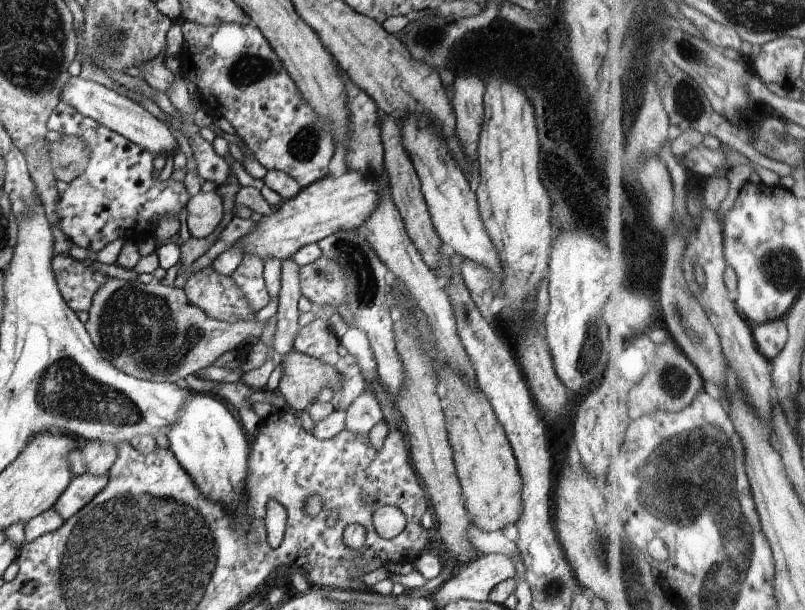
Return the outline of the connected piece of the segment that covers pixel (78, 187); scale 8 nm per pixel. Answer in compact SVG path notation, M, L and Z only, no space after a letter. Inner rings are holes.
M62 101L55 106L47 128L48 131L84 140L84 144L90 148L88 168L69 182L68 188L62 194L58 193L56 200L56 228L68 240L72 240L72 244L98 252L118 238L146 240L154 232L150 227L154 226L156 230L164 217L175 216L180 222L181 210L187 207L190 194L182 182L171 178L160 182L152 176L155 174L153 160L156 157L152 152L96 120L82 116L70 104Z

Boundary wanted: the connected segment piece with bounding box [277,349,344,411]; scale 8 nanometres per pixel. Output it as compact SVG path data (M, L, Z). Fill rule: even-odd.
M295 349L294 352L288 352L286 356L278 358L277 362L279 363L279 361L284 374L282 374L282 380L280 380L277 390L280 395L284 396L286 404L297 411L305 410L312 402L316 402L323 387L329 387L332 392L336 392L340 388L340 380L344 380L344 378L340 378L337 365L324 364L324 362Z

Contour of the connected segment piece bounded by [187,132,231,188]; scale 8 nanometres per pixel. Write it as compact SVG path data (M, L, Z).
M199 132L187 138L196 159L198 175L205 181L214 182L218 188L228 184L230 166L213 150L212 142L204 140Z

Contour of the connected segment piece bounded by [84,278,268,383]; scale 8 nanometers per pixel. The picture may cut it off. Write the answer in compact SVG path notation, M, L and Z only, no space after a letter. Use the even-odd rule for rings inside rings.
M110 278L96 292L84 326L96 349L102 352L119 372L142 381L176 383L211 366L224 353L239 348L244 337L259 340L267 324L268 320L228 322L211 318L204 310L191 304L182 289L163 286L157 279L150 284L142 284L138 279L126 282Z

